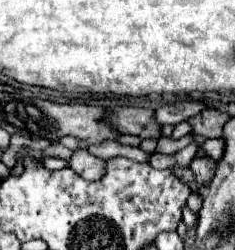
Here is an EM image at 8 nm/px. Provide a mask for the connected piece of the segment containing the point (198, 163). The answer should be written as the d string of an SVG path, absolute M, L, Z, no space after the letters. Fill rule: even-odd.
M194 157L190 169L196 173L198 187L202 187L204 181L208 181L210 177L214 177L214 161L210 161L208 157Z

